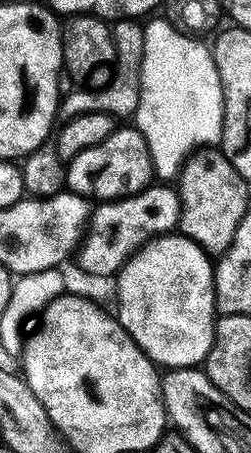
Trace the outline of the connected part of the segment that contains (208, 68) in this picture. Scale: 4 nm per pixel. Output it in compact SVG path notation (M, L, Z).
M151 17L145 23L146 39L144 40L144 60L142 61L142 87L140 88L140 100L138 101L138 108L132 115L133 125L144 136L144 140L148 144L148 152L152 156L152 164L154 165L154 173L159 179L174 180L177 179L182 163L190 157L195 148L206 148L211 144L217 143L222 136L222 85L220 84L220 76L218 69L214 63L214 56L209 45L206 46L201 42L201 37L195 36L193 33L180 30L173 22L167 20L165 17L159 18Z

